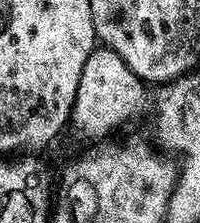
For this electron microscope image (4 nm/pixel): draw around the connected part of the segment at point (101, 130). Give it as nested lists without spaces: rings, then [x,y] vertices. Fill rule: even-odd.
[[[105,46],[95,47],[94,53],[84,62],[84,70],[80,74],[80,86],[74,99],[74,110],[72,113],[72,124],[75,124],[90,140],[98,140],[110,132],[113,124],[122,124],[130,120],[138,112],[138,107],[146,100],[147,85],[128,67],[111,48]]]

